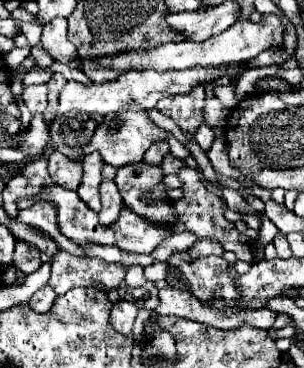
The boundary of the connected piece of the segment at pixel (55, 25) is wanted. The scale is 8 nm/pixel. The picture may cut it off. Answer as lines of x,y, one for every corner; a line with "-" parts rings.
55,18
49,24
45,24
41,34
41,44
51,54
51,58
75,68
77,50
67,40
67,18

